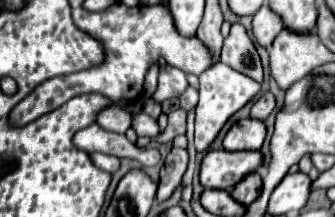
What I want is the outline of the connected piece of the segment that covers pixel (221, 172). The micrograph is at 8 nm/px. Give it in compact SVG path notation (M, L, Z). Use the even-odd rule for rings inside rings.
M210 150L200 168L200 182L206 188L232 190L240 178L256 172L262 166L262 152L226 152L226 150Z

